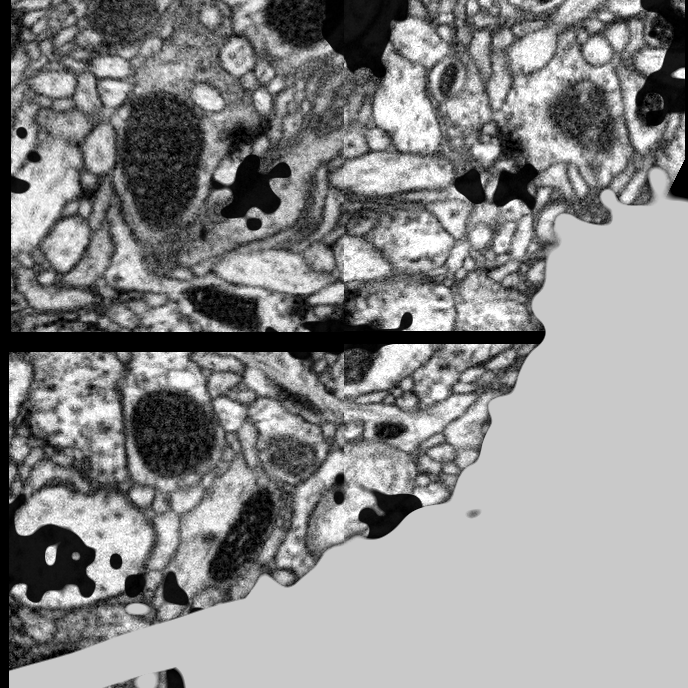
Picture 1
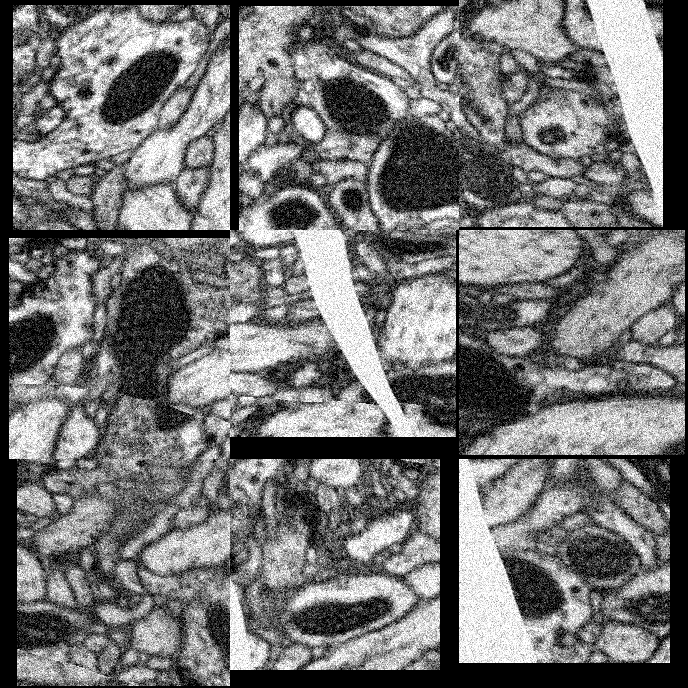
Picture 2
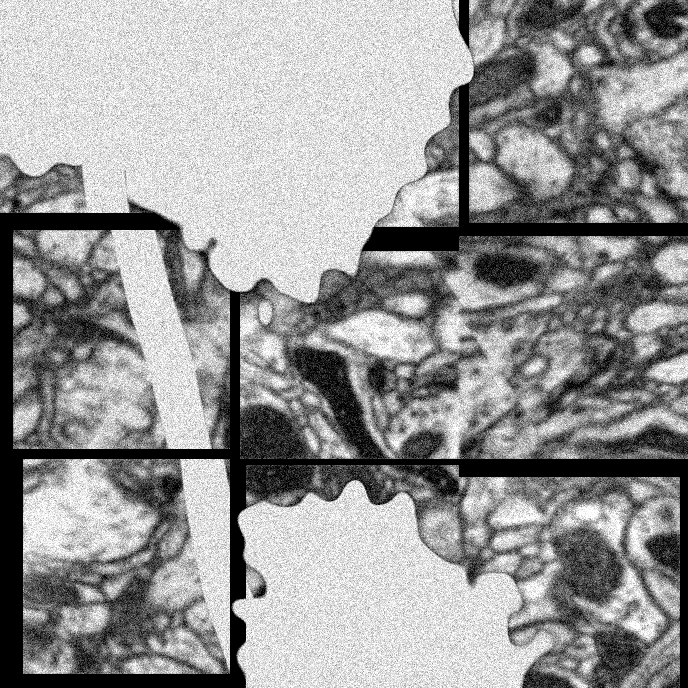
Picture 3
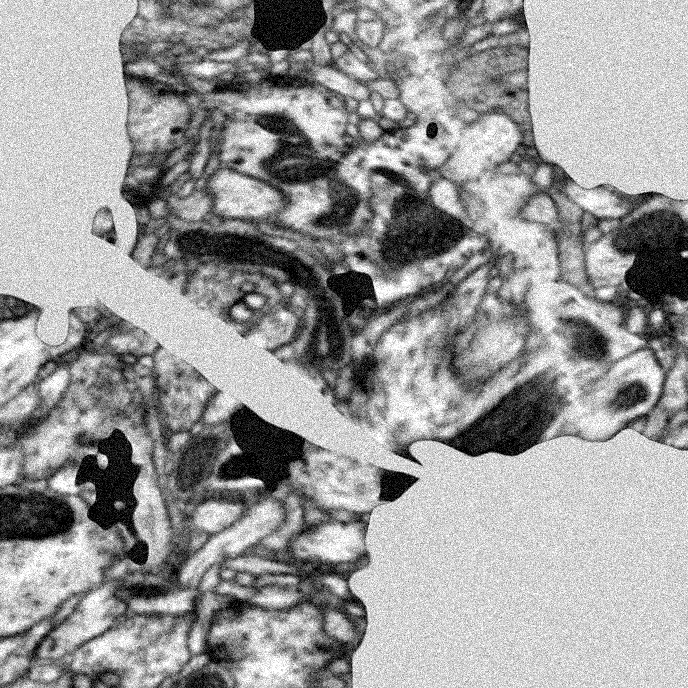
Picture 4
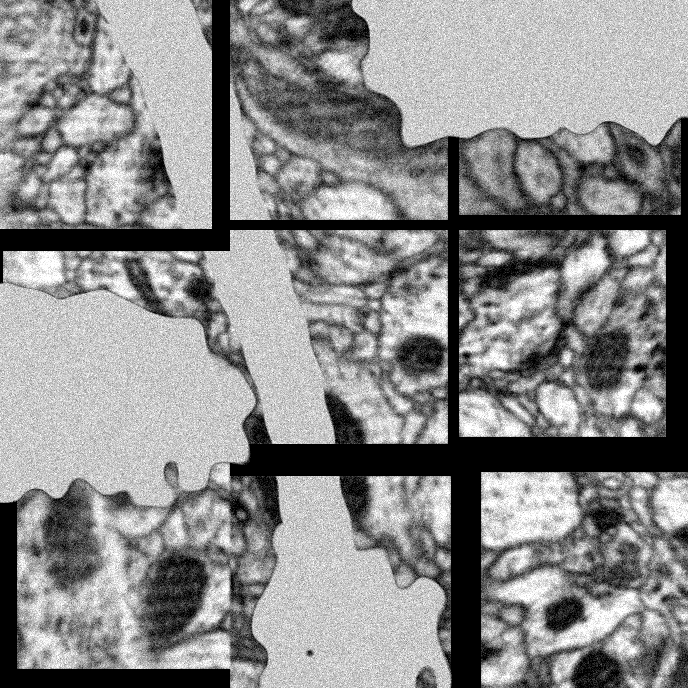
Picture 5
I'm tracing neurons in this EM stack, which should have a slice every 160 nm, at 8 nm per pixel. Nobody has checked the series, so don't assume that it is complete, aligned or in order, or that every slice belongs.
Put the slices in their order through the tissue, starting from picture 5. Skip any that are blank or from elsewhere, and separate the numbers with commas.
5, 1, 3, 2, 4

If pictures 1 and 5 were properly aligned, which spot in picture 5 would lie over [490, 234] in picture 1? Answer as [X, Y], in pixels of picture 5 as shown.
[27, 187]

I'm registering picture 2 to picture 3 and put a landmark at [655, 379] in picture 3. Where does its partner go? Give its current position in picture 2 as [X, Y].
[375, 540]

